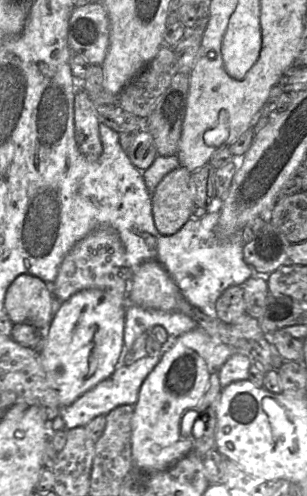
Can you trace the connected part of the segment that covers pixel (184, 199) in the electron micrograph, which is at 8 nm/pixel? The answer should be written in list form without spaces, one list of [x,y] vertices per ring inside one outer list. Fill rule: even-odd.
[[[183,167],[167,175],[151,196],[152,214],[158,232],[176,235],[192,216],[195,206],[192,173]]]

